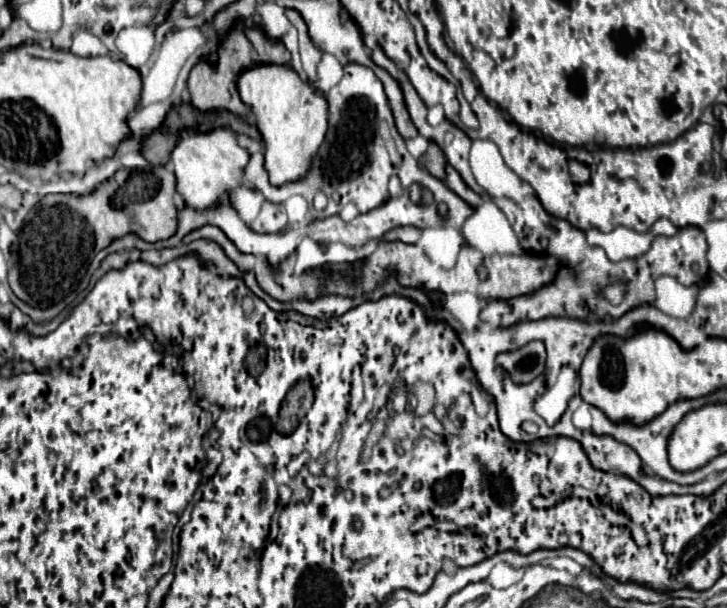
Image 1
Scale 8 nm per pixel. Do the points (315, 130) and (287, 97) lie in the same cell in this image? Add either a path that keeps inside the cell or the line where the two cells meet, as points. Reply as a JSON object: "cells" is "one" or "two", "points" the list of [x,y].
{"cells":"one","points":[[294,118]]}

